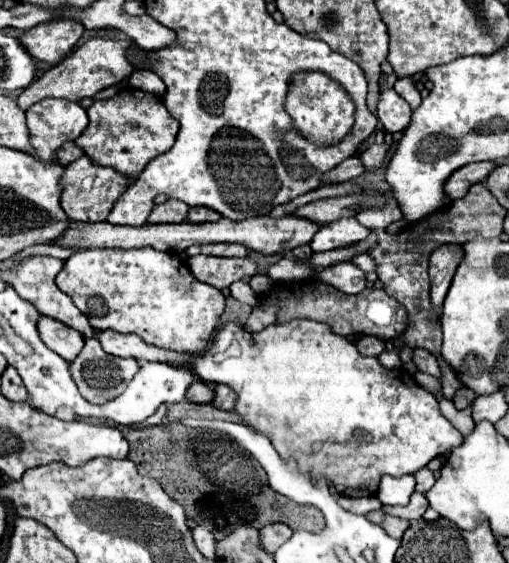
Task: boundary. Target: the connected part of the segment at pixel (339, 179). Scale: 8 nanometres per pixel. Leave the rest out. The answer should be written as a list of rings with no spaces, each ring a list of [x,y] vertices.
[[[353,155],[353,157],[349,157],[349,159],[345,159],[339,167],[335,167],[333,171],[329,171],[323,181],[325,181],[325,183],[343,183],[343,181],[355,179],[355,177],[361,175],[363,171],[365,171],[365,167],[363,167],[361,157],[359,157],[359,155]]]

